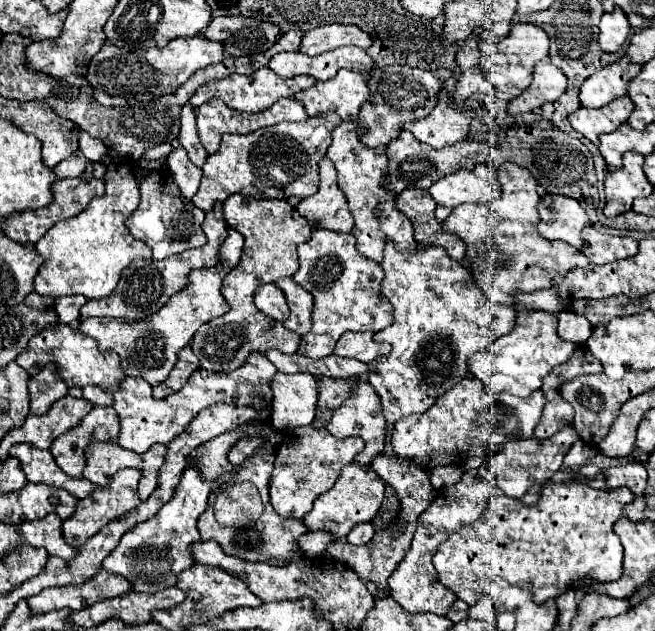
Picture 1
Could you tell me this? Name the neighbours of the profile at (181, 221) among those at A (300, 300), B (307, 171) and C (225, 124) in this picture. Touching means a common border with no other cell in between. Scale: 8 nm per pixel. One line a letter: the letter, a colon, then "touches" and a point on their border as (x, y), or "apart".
A: apart
B: touches (197, 206)
C: apart

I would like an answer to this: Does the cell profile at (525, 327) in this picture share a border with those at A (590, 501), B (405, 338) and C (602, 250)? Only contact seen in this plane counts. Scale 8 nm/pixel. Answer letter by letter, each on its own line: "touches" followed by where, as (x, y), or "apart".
A: apart
B: touches (492, 343)
C: apart

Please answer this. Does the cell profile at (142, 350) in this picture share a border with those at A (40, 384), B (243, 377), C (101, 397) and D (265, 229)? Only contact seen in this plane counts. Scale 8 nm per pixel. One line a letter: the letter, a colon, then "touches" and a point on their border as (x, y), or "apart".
A: apart
B: touches (141, 377)
C: apart
D: touches (222, 281)

